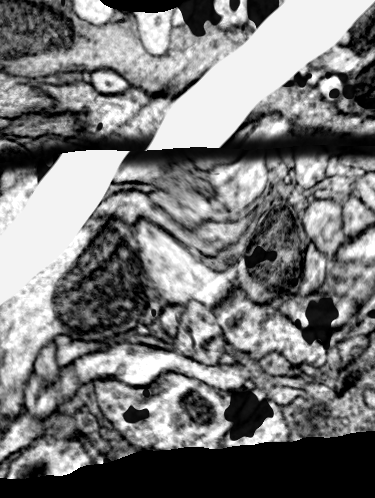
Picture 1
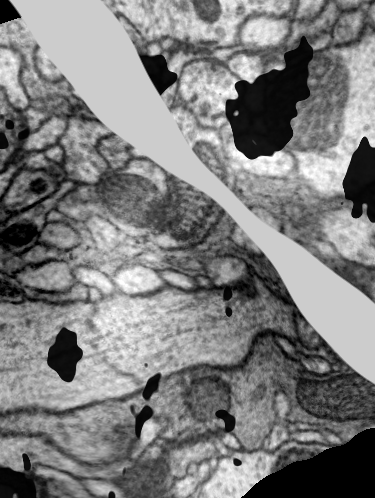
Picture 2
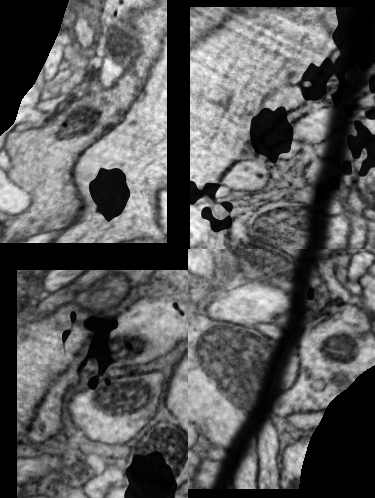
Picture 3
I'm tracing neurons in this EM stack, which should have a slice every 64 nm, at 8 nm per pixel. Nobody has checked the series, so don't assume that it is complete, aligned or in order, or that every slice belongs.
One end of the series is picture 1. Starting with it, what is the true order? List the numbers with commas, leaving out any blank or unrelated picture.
1, 3, 2

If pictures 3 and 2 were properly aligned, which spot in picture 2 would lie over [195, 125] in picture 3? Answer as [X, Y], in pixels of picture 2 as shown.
[138, 348]

